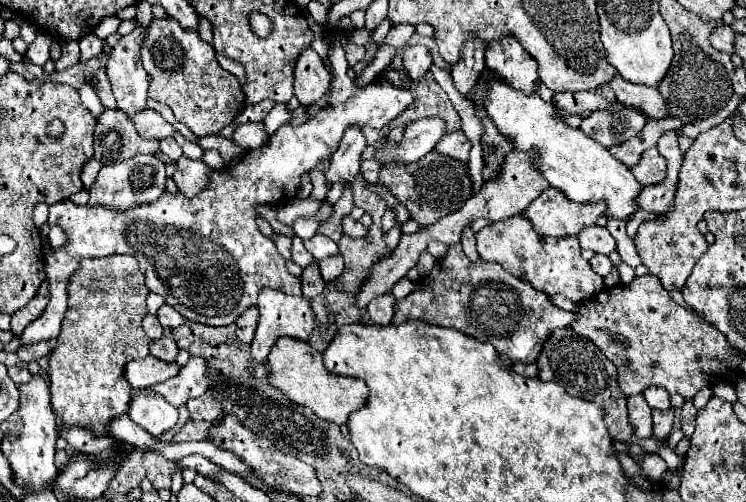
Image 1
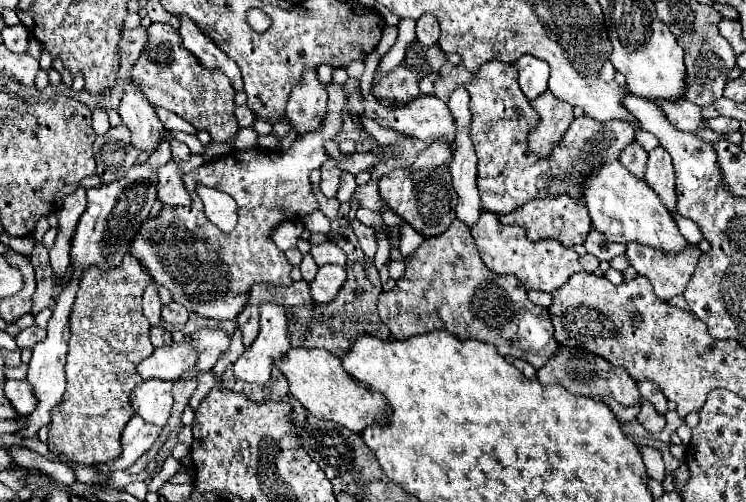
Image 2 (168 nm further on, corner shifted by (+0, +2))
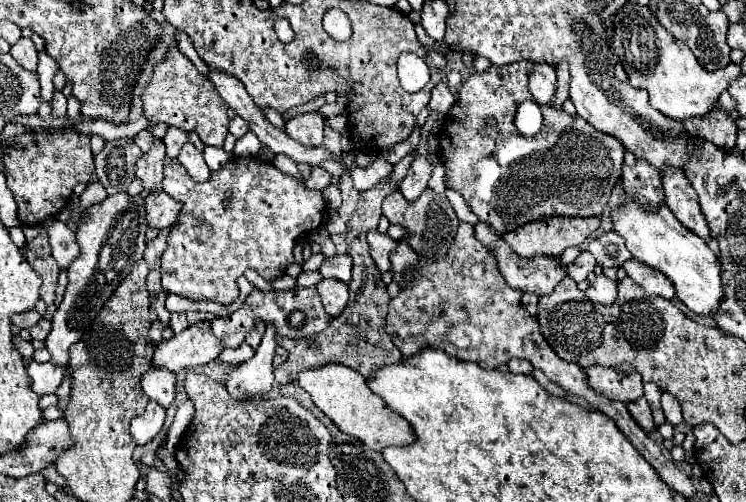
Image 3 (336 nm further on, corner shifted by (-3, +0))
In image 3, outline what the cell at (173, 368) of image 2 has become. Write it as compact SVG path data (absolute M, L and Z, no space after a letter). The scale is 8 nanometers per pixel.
M208 321L190 325L186 331L156 345L152 365L166 367L172 373L210 363L222 353L222 341L210 331Z

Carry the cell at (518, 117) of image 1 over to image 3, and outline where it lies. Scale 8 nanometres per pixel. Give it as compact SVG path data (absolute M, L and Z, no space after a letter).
M626 195L622 207L612 213L612 229L624 237L628 251L640 263L664 273L676 287L676 297L696 315L712 317L722 299L724 289L720 281L720 263L712 249L690 229L686 229L668 207L660 207L656 213L648 213Z

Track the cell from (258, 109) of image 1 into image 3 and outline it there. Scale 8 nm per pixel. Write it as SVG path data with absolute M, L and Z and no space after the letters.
M234 117L232 121L230 121L230 133L236 137L236 139L240 139L242 135L246 135L248 133L248 125L246 125L246 121L242 119L242 117Z

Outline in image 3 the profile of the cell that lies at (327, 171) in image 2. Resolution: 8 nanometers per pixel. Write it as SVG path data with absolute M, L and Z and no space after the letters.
M314 167L310 171L310 177L304 179L304 185L308 189L320 189L322 191L322 189L326 189L330 185L330 173L324 171L324 169L320 169L320 167Z

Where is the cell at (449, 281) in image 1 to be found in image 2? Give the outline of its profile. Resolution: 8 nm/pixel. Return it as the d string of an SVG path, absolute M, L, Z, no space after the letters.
M453 221L451 227L437 237L425 239L405 265L407 271L395 283L395 287L389 293L379 295L379 317L389 327L391 337L407 339L411 335L427 333L433 329L445 329L461 339L477 339L483 343L491 343L497 347L499 355L523 359L535 369L543 367L543 363L547 363L547 359L557 349L557 341L553 335L555 331L547 307L535 305L527 297L527 289L523 289L523 283L517 277L497 275L481 261L471 231L461 221Z

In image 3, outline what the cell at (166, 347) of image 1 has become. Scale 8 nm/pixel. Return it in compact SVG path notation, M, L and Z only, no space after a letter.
M154 321L152 323L152 327L150 327L150 333L148 333L148 337L154 341L154 343L160 343L160 341L166 341L166 339L170 339L174 333L172 333L172 329L170 327L166 327L166 325L162 325L160 321Z

